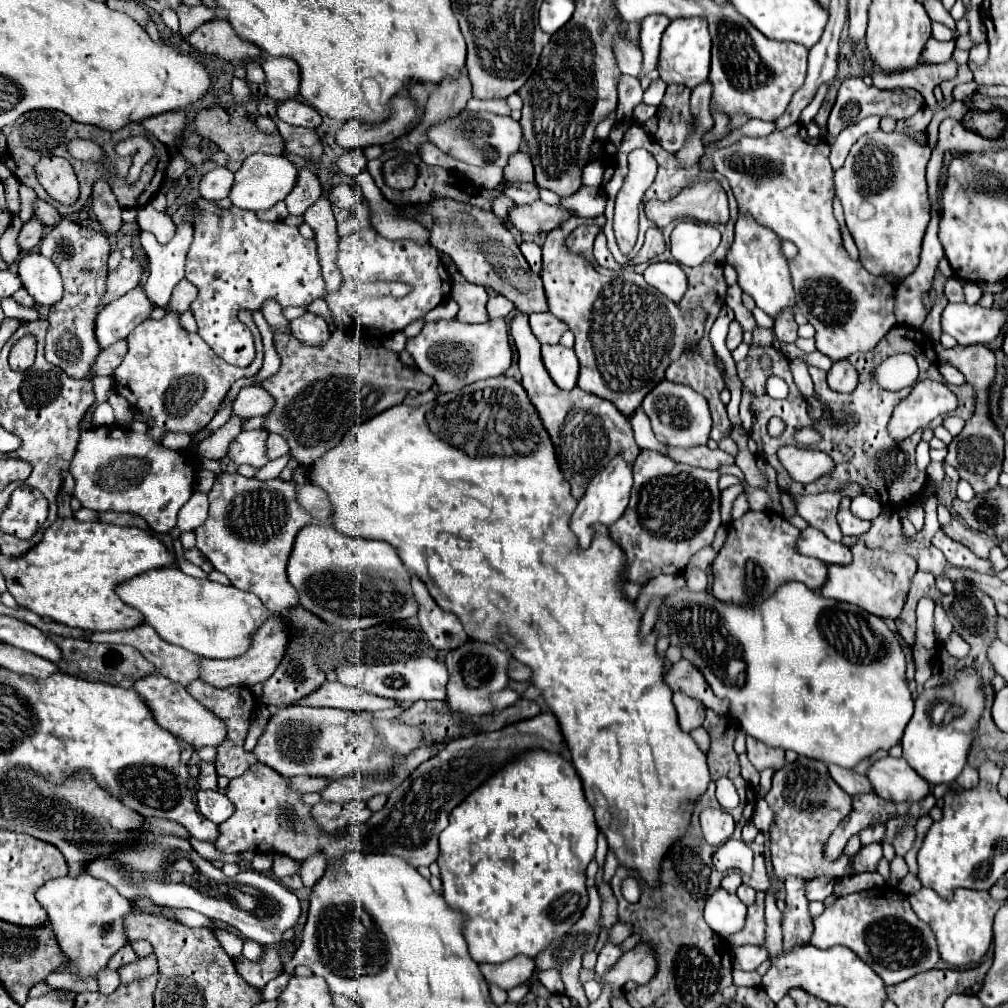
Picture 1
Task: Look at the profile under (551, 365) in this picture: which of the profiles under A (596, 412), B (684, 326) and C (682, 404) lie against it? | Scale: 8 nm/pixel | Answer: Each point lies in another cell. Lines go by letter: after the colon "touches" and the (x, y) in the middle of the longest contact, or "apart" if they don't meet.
A: touches (550, 375)
B: touches (578, 365)
C: apart

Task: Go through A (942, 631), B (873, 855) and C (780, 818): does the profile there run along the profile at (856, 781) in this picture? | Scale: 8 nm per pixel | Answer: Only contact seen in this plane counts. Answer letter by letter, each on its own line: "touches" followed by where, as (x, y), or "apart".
A: apart
B: apart
C: touches (837, 783)

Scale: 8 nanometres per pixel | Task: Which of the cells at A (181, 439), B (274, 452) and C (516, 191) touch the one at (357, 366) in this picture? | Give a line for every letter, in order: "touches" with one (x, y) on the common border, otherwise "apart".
A: apart
B: touches (283, 437)
C: apart

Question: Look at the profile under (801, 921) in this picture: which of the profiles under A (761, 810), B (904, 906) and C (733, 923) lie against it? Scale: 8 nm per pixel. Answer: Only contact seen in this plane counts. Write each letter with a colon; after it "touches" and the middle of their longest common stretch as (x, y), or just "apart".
A: apart
B: touches (812, 931)
C: apart

